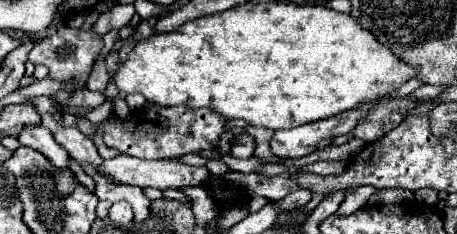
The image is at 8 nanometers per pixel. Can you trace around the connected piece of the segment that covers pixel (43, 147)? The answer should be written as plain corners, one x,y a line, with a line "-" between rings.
26,125
22,127
20,135
18,135
18,141
26,147
32,147
36,151
40,151
42,155
46,155
54,167
58,169
68,169
68,161
70,161
70,155
66,153
66,149
62,149
52,133
42,127
42,125

